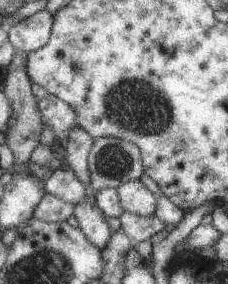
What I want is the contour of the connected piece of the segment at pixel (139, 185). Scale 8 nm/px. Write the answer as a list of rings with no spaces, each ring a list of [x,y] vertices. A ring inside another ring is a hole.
[[[141,179],[124,183],[118,190],[127,212],[147,217],[155,215],[158,206],[157,195]]]

